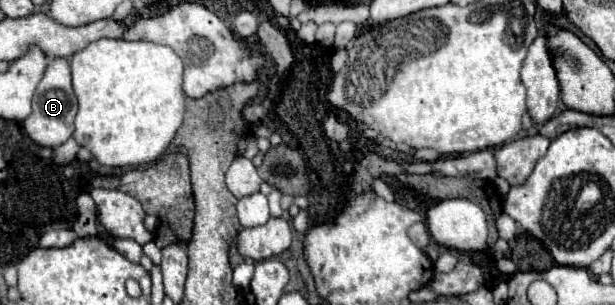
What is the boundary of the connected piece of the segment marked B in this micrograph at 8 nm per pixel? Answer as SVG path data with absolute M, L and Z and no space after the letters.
M53 58L49 60L49 66L35 90L33 96L33 112L31 116L23 122L25 132L29 134L29 138L41 146L59 146L63 142L67 142L73 134L73 118L77 112L77 98L73 94L71 88L71 68L69 68L69 60L65 58Z

